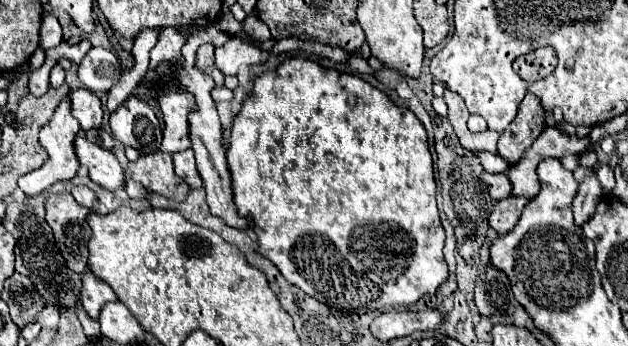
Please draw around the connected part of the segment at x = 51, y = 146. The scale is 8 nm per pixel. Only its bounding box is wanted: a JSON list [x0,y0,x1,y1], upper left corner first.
[19,95,81,197]

